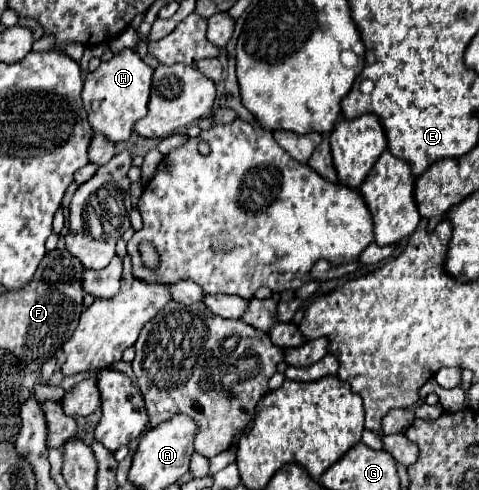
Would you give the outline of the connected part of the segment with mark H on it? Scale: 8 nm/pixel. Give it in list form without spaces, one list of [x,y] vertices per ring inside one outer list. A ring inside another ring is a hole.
[[[124,49],[110,61],[102,63],[96,71],[88,73],[82,87],[82,101],[92,131],[102,133],[112,143],[124,143],[132,135],[134,123],[148,111],[146,105],[150,99],[152,73],[154,69],[150,69],[132,49]]]

